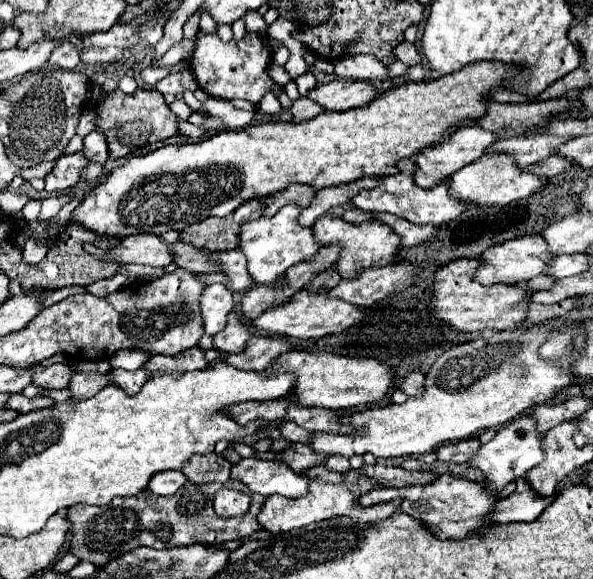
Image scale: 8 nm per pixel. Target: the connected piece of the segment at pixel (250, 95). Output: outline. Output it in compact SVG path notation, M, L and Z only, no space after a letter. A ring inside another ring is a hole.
M198 32L196 36L196 48L194 48L194 60L190 60L190 70L198 82L198 86L222 100L232 100L232 98L242 98L252 104L260 102L260 98L266 92L274 92L274 96L282 94L284 88L278 86L270 76L268 76L268 66L272 62L272 50L268 46L268 38L256 32L248 32L242 40L230 40L222 42L216 34L206 34Z

